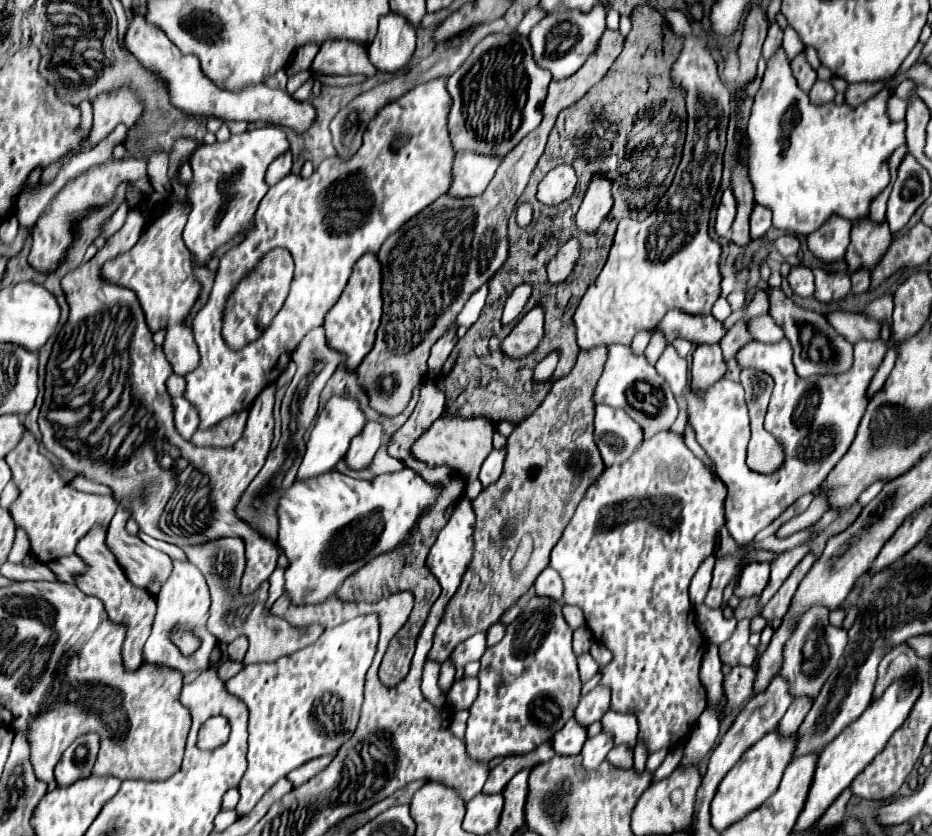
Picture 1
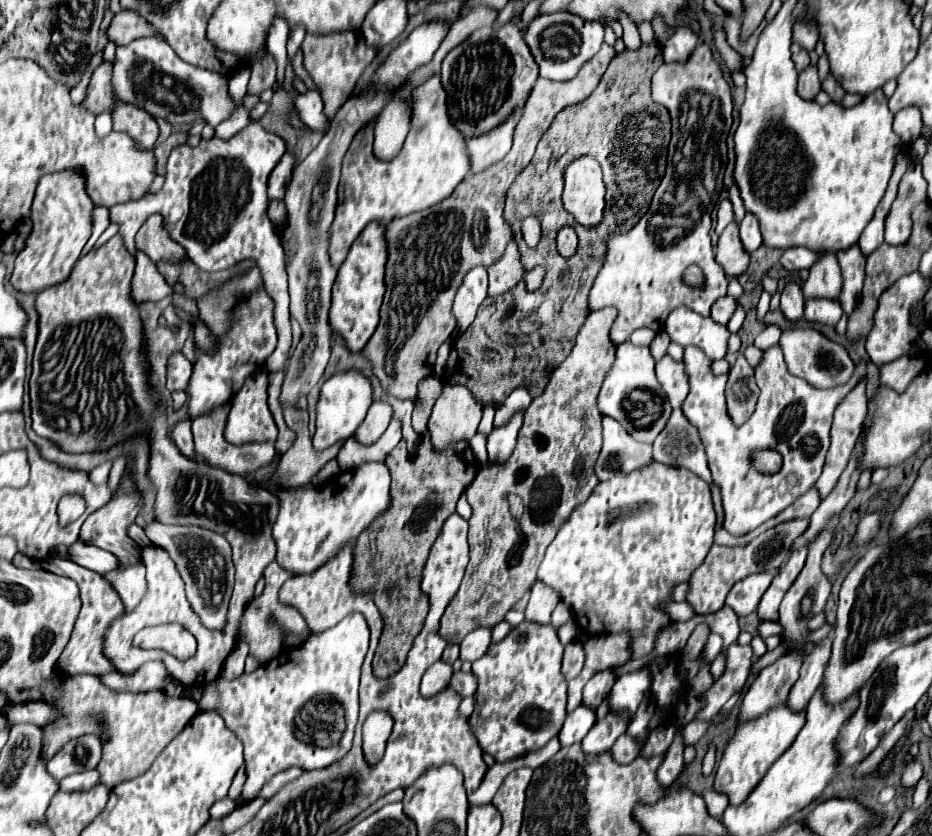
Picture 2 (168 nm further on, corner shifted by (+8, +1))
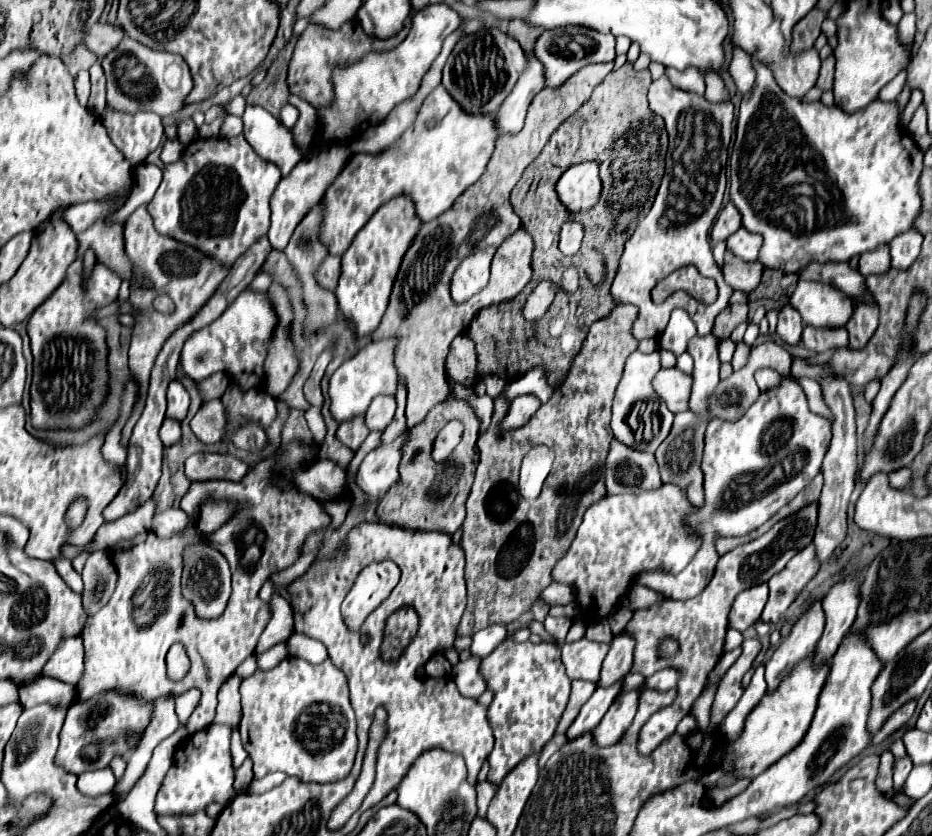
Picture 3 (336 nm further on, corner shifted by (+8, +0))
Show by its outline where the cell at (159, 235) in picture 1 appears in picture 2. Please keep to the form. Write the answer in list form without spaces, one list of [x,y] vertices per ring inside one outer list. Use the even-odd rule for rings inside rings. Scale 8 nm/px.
[[[175,353],[167,363],[167,391],[185,391],[191,377],[191,363],[183,357],[183,353]]]

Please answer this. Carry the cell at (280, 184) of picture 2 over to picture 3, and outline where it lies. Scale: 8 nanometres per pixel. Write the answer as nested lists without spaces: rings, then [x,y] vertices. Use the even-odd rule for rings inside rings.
[[[321,144],[313,150],[313,156],[305,156],[297,166],[293,166],[291,174],[283,176],[275,194],[271,198],[271,228],[269,228],[269,242],[275,250],[283,250],[295,230],[295,226],[303,220],[303,216],[323,198],[327,186],[335,180],[335,176],[345,166],[351,152],[347,148],[337,148],[333,144]]]

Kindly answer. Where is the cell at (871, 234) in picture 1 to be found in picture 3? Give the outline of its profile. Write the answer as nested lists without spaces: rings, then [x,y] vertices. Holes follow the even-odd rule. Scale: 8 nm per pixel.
[[[853,302],[855,310],[853,316],[847,322],[847,332],[849,332],[849,346],[851,348],[861,348],[867,344],[871,334],[875,332],[879,320],[879,308],[871,306],[871,302]]]

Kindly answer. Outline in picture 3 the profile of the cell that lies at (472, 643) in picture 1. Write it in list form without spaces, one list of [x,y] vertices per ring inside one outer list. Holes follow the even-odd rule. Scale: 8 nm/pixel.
[[[495,624],[489,628],[479,630],[473,636],[473,644],[471,644],[471,654],[475,658],[485,658],[487,654],[491,654],[491,650],[495,650],[503,640],[507,638],[507,630],[503,624]]]

